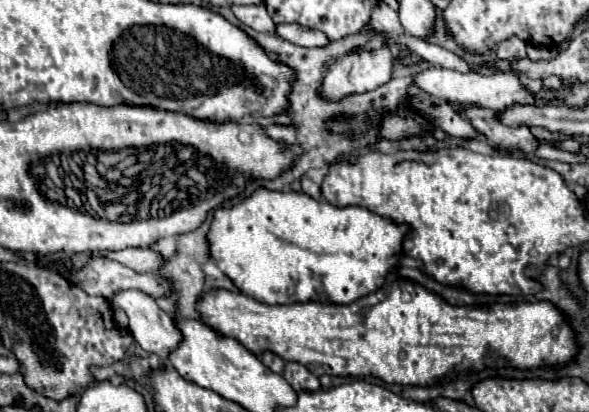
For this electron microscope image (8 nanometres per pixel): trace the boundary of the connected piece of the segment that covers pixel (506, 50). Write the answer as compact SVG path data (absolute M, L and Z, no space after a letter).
M511 37L503 43L499 43L495 53L499 59L525 59L527 57L527 43L517 37Z

